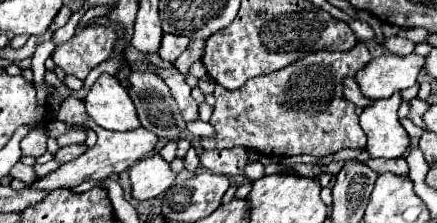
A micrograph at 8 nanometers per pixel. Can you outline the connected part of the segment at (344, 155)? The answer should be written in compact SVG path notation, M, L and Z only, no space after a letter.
M342 149L341 151L326 156L321 159L321 163L323 165L328 165L332 162L339 162L339 161L348 161L348 160L358 160L358 161L366 161L370 159L370 156L368 155L367 151L364 151L362 153L358 153L358 149Z

